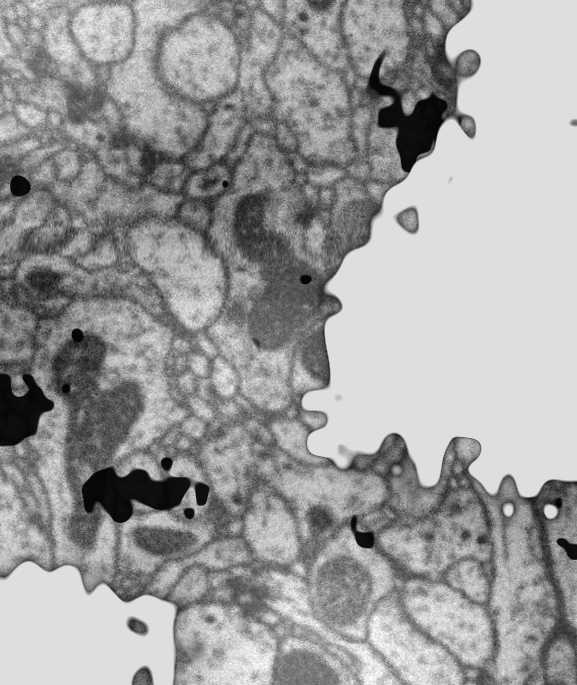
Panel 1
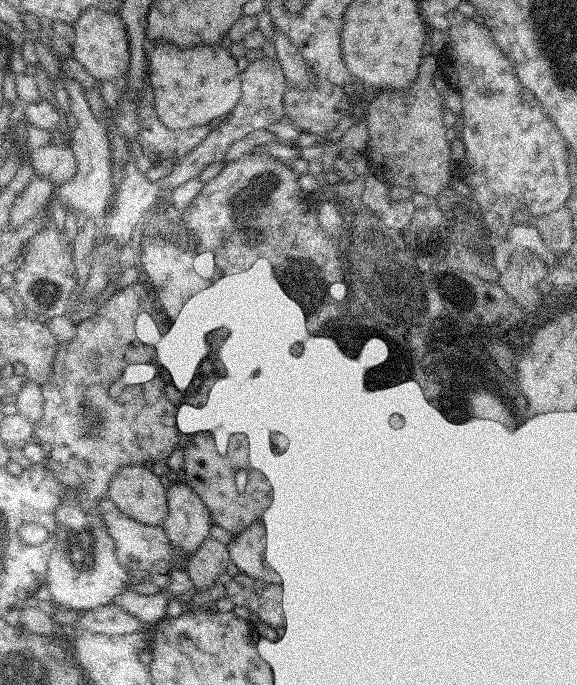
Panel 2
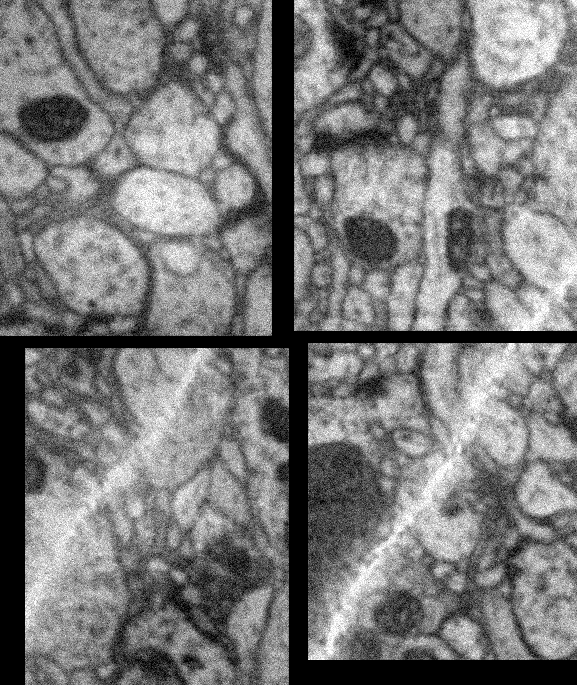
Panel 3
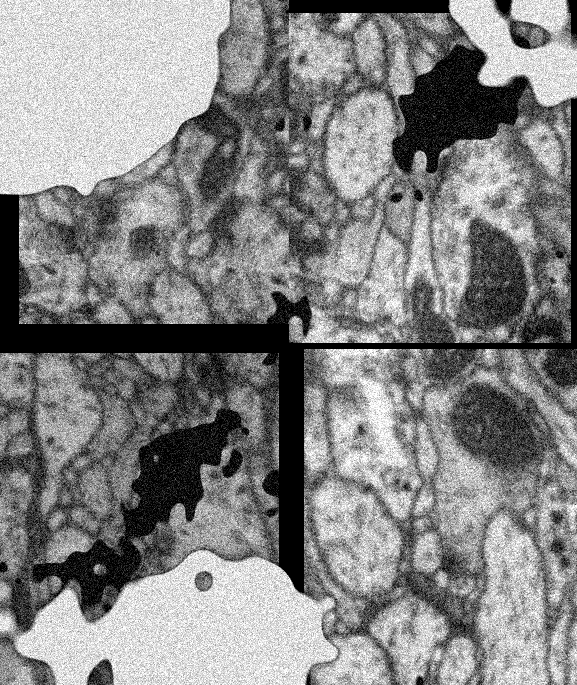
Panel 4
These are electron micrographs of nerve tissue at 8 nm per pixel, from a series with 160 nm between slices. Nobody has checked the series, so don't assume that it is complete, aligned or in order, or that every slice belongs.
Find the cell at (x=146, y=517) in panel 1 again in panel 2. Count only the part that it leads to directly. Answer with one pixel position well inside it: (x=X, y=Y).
(x=145, y=547)

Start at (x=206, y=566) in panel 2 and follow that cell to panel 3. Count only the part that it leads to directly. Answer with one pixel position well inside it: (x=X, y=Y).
(x=555, y=443)

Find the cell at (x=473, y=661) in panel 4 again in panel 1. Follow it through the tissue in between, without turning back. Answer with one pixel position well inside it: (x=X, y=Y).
(x=468, y=576)

